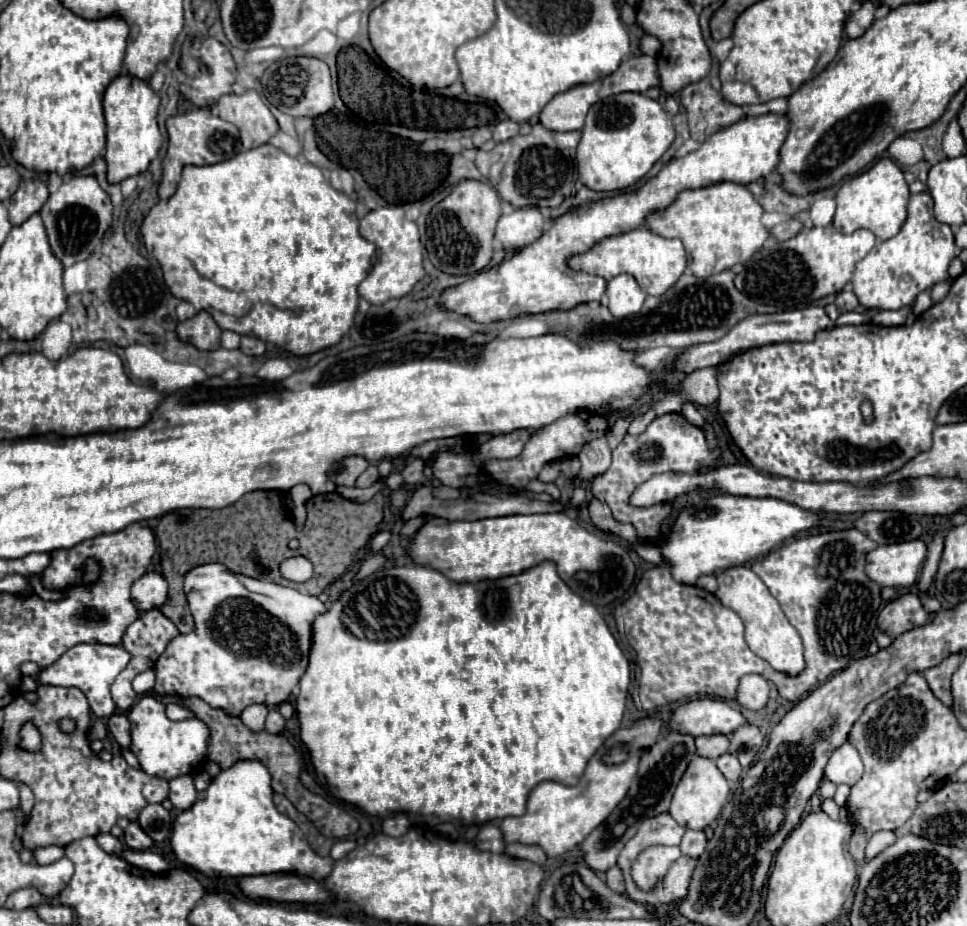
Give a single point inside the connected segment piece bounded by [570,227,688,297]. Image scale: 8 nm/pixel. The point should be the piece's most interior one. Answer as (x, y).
(655, 262)

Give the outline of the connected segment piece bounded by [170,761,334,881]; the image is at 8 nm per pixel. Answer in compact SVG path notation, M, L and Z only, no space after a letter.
M238 761L230 769L220 771L218 777L212 779L206 791L198 793L196 803L182 811L172 827L170 847L180 863L194 867L196 871L208 877L244 877L244 875L268 875L268 873L294 873L302 877L310 877L314 881L322 881L332 871L332 857L320 857L306 843L302 831L296 823L278 813L272 803L272 787L270 773L258 761Z

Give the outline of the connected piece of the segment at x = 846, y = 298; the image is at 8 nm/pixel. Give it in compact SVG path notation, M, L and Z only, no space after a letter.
M848 285L846 289L842 289L842 291L836 295L834 305L838 307L838 311L840 311L840 313L842 313L842 311L854 311L854 309L858 307L858 299L856 299L856 295L852 293L850 285Z

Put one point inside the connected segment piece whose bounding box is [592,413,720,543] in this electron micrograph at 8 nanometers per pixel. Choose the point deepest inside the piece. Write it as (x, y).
(670, 443)

